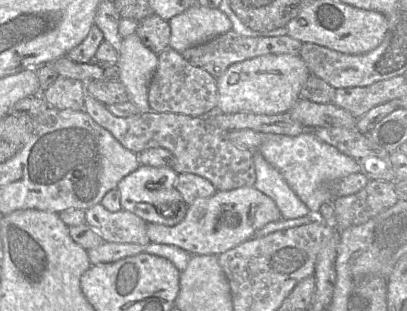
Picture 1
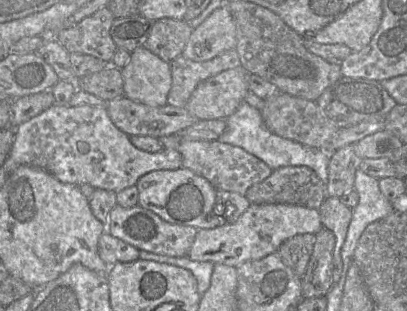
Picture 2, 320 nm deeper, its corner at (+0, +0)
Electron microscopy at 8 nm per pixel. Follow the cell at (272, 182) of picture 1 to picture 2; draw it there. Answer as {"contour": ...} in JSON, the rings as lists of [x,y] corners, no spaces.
{"contour":[[[243,101],[237,110],[226,118],[226,128],[217,139],[220,142],[237,146],[262,160],[272,170],[286,166],[306,166],[327,182],[330,154],[325,150],[310,148],[301,143],[282,138],[272,133],[265,125],[260,110]]]}

